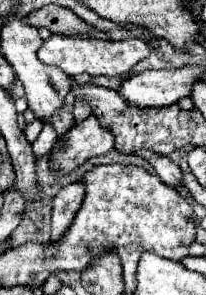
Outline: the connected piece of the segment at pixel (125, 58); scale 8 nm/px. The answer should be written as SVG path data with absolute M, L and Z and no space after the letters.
M52 34L48 40L44 40L42 48L38 50L38 58L44 64L52 64L58 66L62 72L66 72L68 76L76 76L76 74L90 74L90 76L124 76L134 64L138 64L142 58L148 56L148 46L142 40L120 40L120 42L112 42L112 40L96 40L96 38L74 38L74 36L60 36L60 34Z

